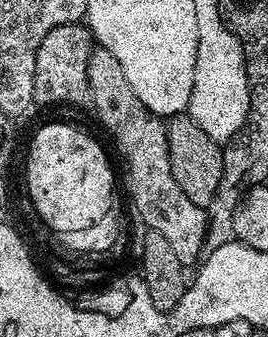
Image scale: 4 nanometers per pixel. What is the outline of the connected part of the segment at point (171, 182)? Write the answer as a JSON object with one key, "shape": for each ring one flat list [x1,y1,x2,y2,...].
{"shape":[[100,49,94,50,93,53,97,56,90,67,94,94,97,95,102,118,109,124,110,131,117,135,117,141,122,143,122,153,126,154,130,163,129,187,141,213,145,215,145,227,171,240,175,257,179,257,186,269,192,268,206,250,207,211,206,208,197,207,187,201,183,189,179,189,175,181,175,173,171,173,171,157,165,133,166,120,151,113,151,109,144,107,139,97,135,97,131,85,127,85,127,77,121,76,119,61,115,61,111,53]]}

